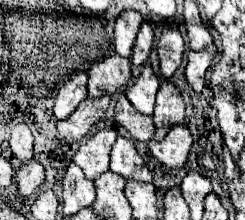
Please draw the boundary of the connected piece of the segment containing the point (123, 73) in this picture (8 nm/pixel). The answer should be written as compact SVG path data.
M112 54L110 58L92 64L92 68L88 70L88 94L106 96L118 92L122 86L130 82L130 72L130 60L118 54Z

